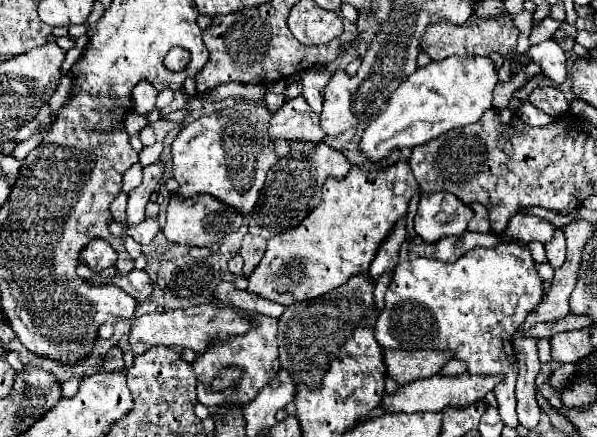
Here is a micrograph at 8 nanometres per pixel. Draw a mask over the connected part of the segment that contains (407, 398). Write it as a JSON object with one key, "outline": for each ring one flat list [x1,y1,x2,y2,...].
{"outline":[[435,375,427,379,413,381,409,385,399,387,395,395,385,395,383,405,387,411,405,411,405,413,417,413,417,411,441,411,447,405,453,407,467,407,475,401,485,399,485,395,501,381,501,377,483,377,483,375,457,375,457,377,445,377,445,375]]}

